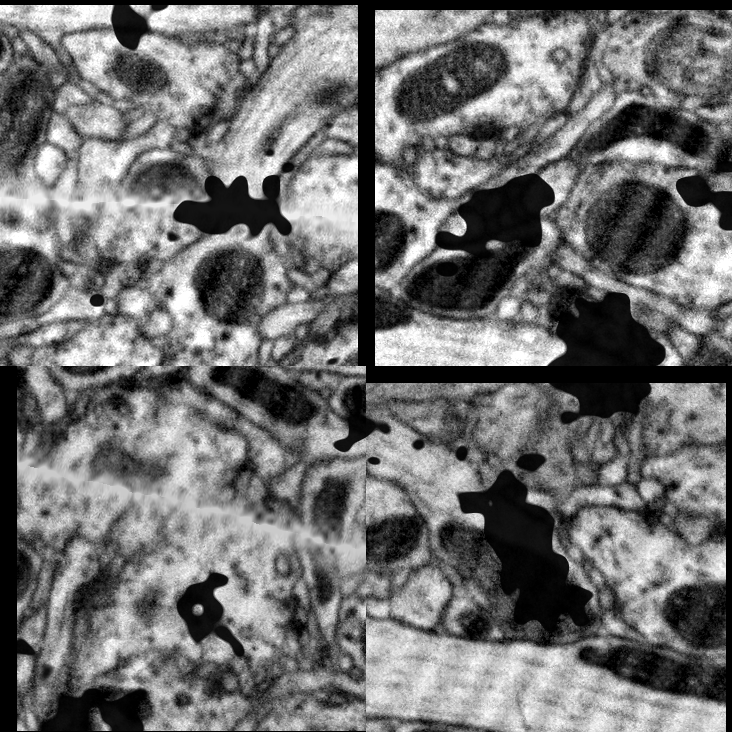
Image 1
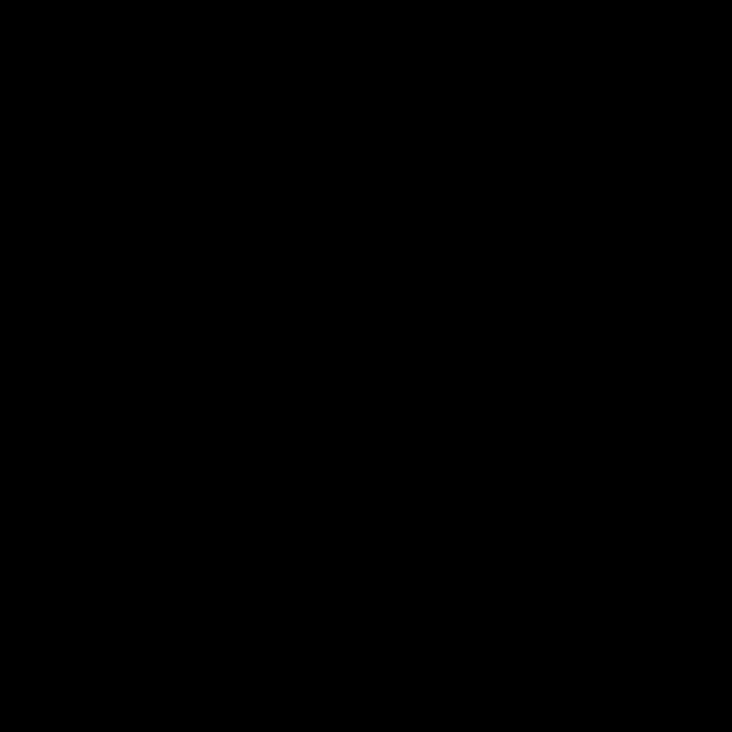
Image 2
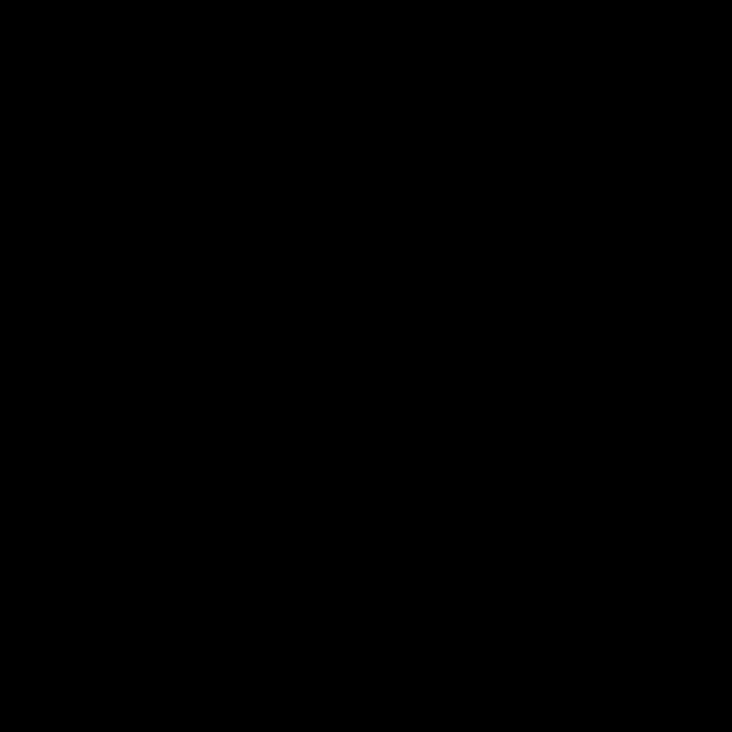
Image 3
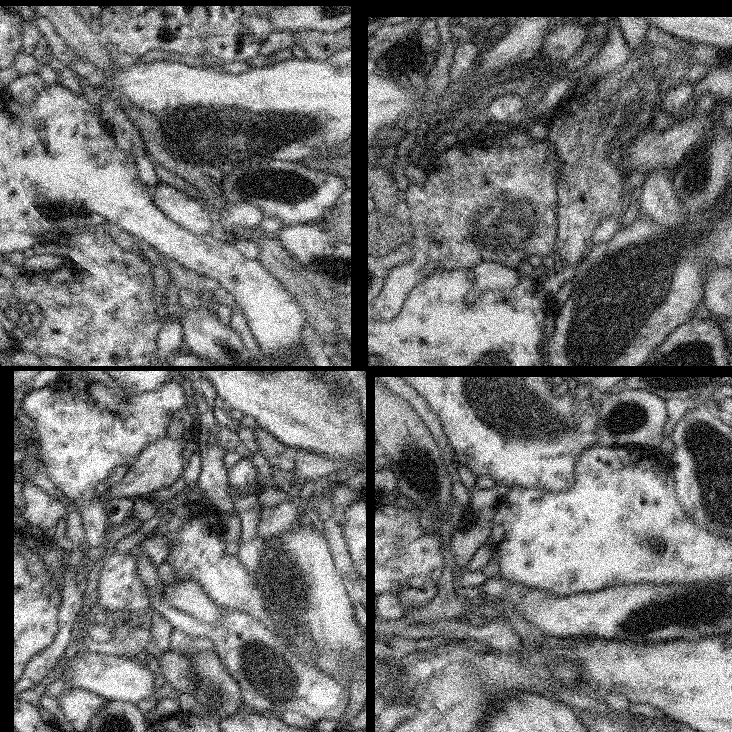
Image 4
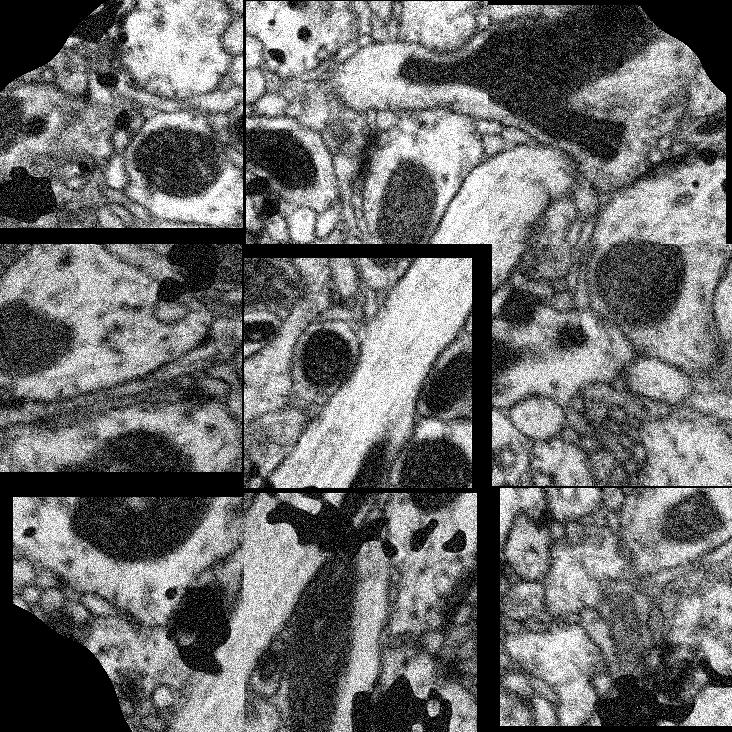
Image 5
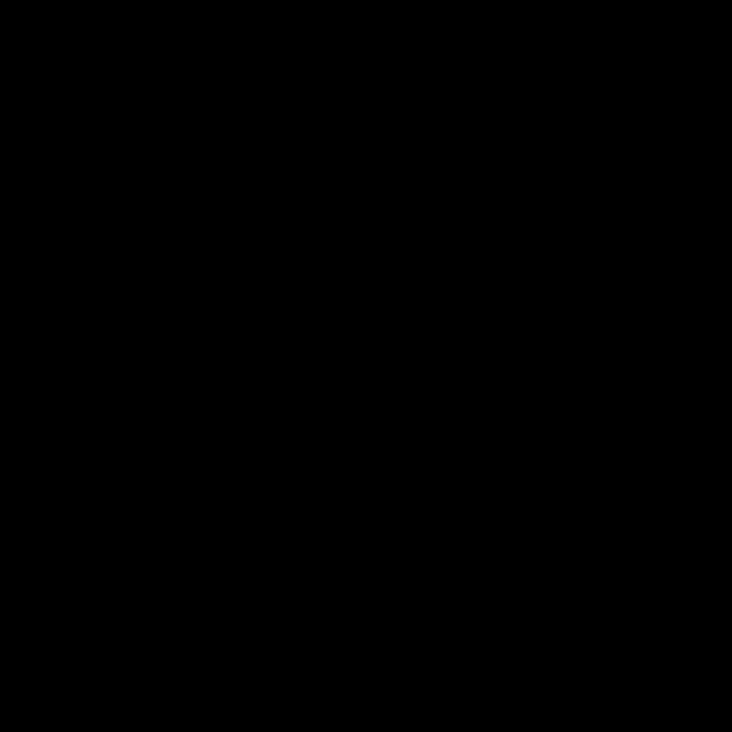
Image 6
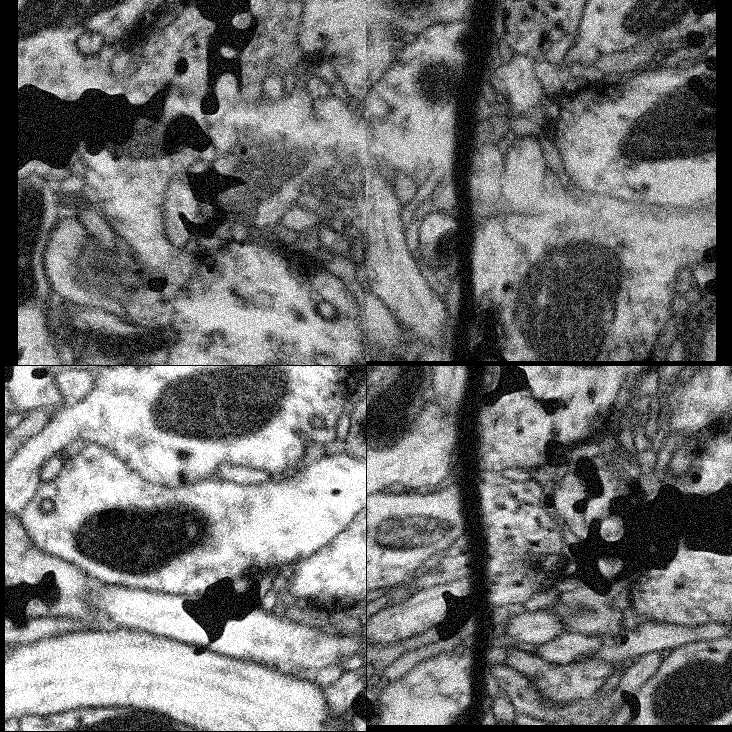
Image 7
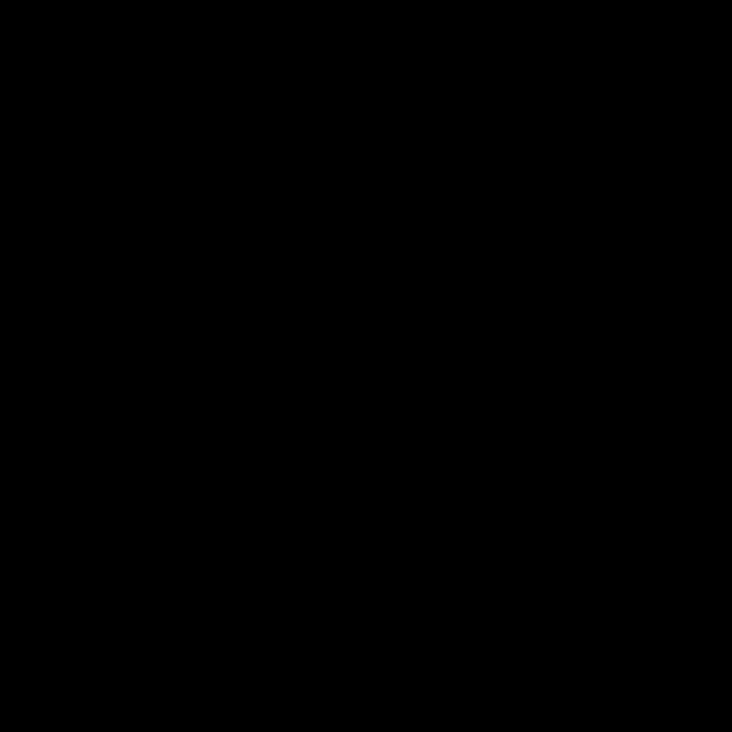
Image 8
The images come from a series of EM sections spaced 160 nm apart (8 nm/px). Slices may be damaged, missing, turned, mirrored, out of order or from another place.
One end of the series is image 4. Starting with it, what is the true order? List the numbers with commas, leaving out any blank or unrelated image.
4, 7, 1, 5

